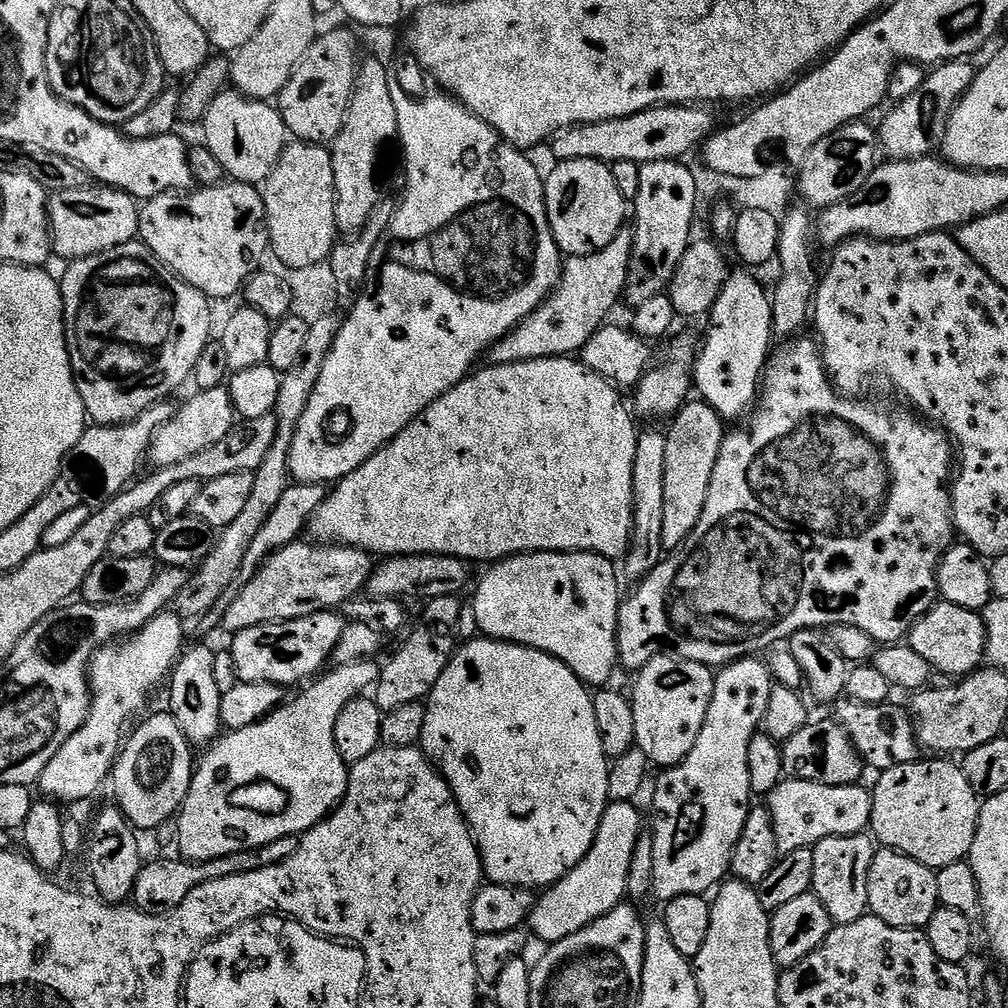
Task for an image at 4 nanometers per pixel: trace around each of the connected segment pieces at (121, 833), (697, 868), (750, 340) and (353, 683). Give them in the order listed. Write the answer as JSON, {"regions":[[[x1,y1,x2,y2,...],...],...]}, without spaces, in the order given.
{"regions":[[[114,804,104,807,92,824,89,823,84,857,88,860,88,870,95,886,93,889,107,904,123,904,134,893,135,882,144,865,143,859,140,860,137,836,137,831]],[[738,659,742,660,736,660,733,664,726,665,721,672,715,673,710,710,706,710,706,722,702,726,702,734,698,734,698,742,694,742,694,750,690,750,690,754,686,754,680,764,663,769,656,780,656,789,652,792,650,835,654,842,654,876,651,895,657,896,660,902,679,896,704,896,729,875,738,838,742,838,746,818,754,804,748,743,763,725,766,702,770,702,770,690,774,681,763,659]],[[733,271,725,280,724,289,706,317,712,329,705,334,704,348,702,344,694,365,694,388,700,391,697,392,699,399,728,422,738,419,743,412,744,415,751,413,774,344,769,289,764,289,751,271,740,271,744,272]],[[375,659,359,660,329,667,303,689,305,692,297,700,289,699,256,724,221,735,205,751,209,752,204,761,195,765,190,790,176,816,178,834,174,844,177,849,180,847,179,855,187,861,201,862,236,851,254,850,287,836,299,837,329,815,344,799,350,771,334,742,334,722,338,722,338,714,363,693,360,691,367,684,369,687,379,680,381,665,376,663]]]}

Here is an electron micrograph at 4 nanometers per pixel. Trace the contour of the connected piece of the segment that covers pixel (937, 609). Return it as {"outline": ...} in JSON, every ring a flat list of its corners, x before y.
{"outline":[[937,602,916,623,906,637,909,648,913,648,931,666,933,673,948,678,963,678,976,671,986,660,986,626,981,613,966,610,947,602]]}

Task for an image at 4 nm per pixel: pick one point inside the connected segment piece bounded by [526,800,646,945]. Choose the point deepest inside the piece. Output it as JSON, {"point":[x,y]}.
{"point":[596,887]}

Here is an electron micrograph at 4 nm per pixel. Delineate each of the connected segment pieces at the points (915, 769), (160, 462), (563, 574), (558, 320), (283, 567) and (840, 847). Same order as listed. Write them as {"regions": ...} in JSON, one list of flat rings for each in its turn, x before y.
{"regions":[[[921,758,914,764,899,764,893,768,883,769,879,773,880,776,876,780,876,785,871,785,872,794,872,822,870,825,871,835,874,837,877,845,883,846,885,849,901,852,910,858,914,858,918,862,922,862,926,867,939,870,950,866,954,862,965,859,967,857,970,846,974,846,974,834,978,830,978,818,980,817,981,797,977,796,975,790,970,786,970,782,966,782,966,774,963,767,959,763,951,764,948,758]],[[227,387,205,388,195,394,197,396,190,397,181,408,177,407,172,417,153,434,147,459,153,460,151,463,155,467,174,466,174,462,182,462,190,458,190,454,198,454,230,434,237,415]],[[529,552,493,563,470,599,479,631,487,639,537,648,558,658,585,685,607,685,604,683,618,668,620,658,616,645,616,619,622,603,621,577,617,565,615,568,612,564,615,563,609,557,593,552]],[[622,230,602,250,585,256,569,256,563,261,560,269,560,281,552,292,536,307,513,332,506,333,498,343,492,345,486,353,489,365,493,364,517,364,523,360,541,360,547,356,572,356,579,353,590,342,592,335,598,329,605,327,608,315,616,308,616,303,621,303,628,267,630,266,630,254,632,253,632,233]],[[297,542,279,548,256,571,256,577,239,589,240,593,229,602,228,609,224,612,224,620,222,616,222,628,224,624,228,634,235,634,259,624,278,624,281,620,297,620,315,612,336,610,339,609,339,604,346,603,351,596,365,591,374,567,373,557,369,553,360,552,357,548,329,546,319,542,304,543]],[[868,834,822,838,822,842,818,842,812,849,814,854,812,891,822,902,822,906,826,906,833,925,858,922,869,911,868,879,870,866,877,851,873,837]]]}

